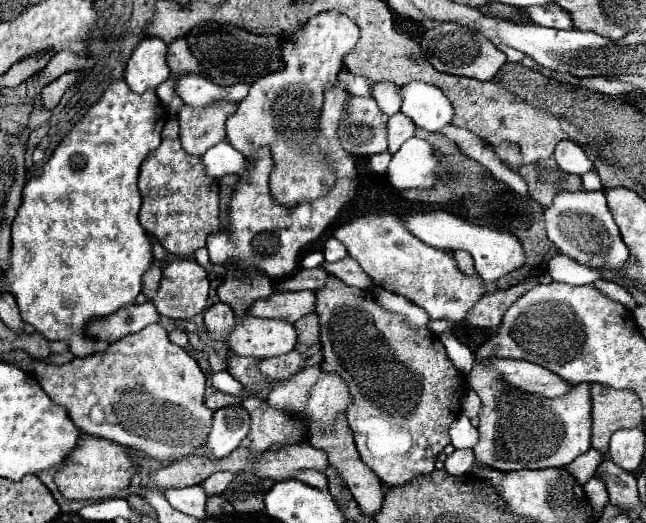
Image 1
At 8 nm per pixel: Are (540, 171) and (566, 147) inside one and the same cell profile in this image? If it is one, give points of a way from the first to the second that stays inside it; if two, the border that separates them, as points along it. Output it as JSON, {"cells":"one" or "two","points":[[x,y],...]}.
{"cells":"two","points":[[554,157],[554,159],[556,160],[556,165],[563,172],[569,174],[576,174],[581,177]]}

